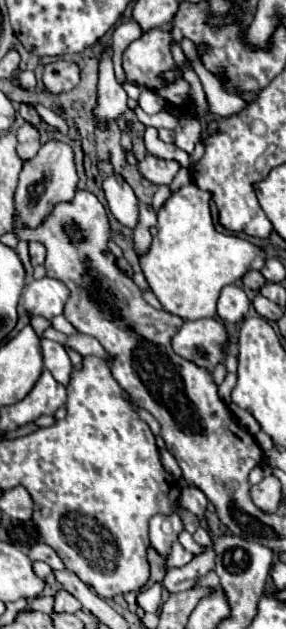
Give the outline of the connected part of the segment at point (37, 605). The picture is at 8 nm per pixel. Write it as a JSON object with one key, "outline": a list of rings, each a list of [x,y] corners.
{"outline":[[[36,597],[32,601],[28,601],[28,609],[26,611],[42,611],[42,613],[52,613],[52,601],[54,597]]]}

